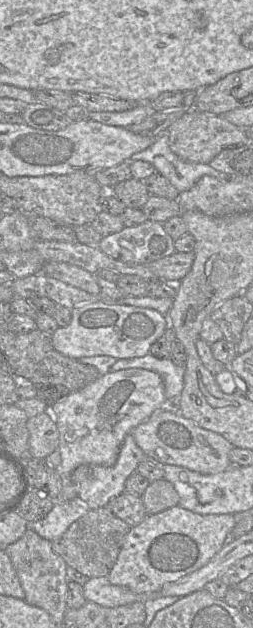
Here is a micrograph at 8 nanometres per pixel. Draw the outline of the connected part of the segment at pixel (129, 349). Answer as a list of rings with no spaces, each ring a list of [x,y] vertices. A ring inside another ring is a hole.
[[[97,301],[72,309],[68,326],[59,327],[52,335],[54,348],[67,357],[112,356],[119,359],[143,357],[151,345],[165,332],[168,318],[159,312],[130,305]]]

